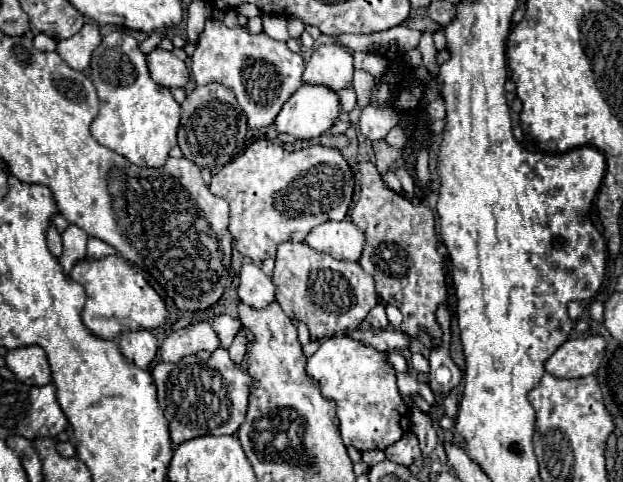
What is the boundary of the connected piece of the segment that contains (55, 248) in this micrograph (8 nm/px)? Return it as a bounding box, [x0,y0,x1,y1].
[47,222,63,258]

